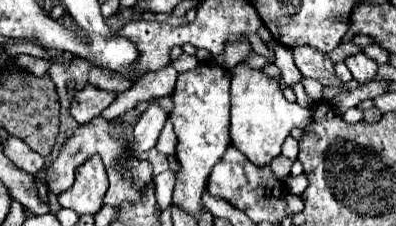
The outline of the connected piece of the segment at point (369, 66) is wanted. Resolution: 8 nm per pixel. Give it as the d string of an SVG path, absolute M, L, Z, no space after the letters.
M357 53L357 55L351 55L349 59L345 59L345 65L351 69L353 73L353 79L357 79L359 83L365 83L373 77L375 73L375 65L373 65L373 59L369 59L367 55L363 53Z

